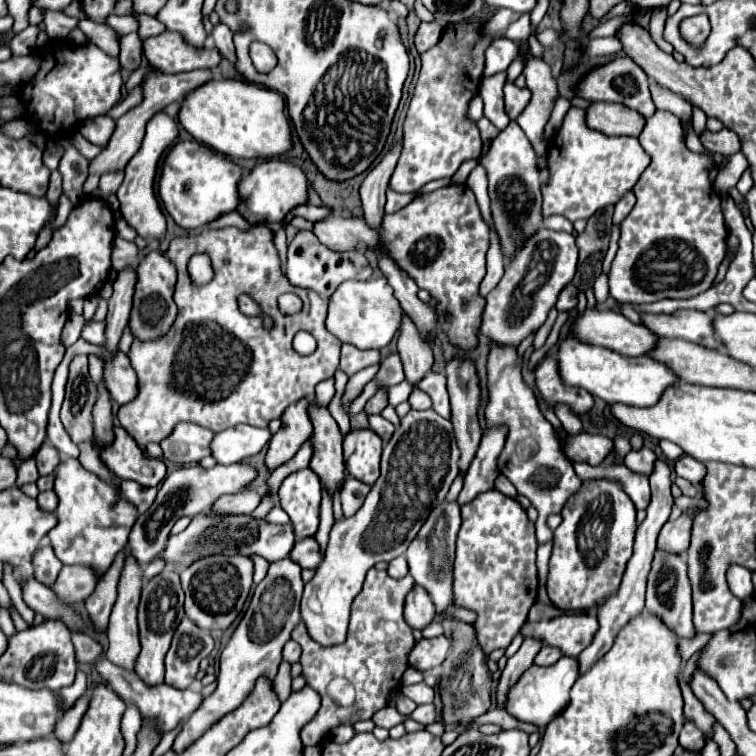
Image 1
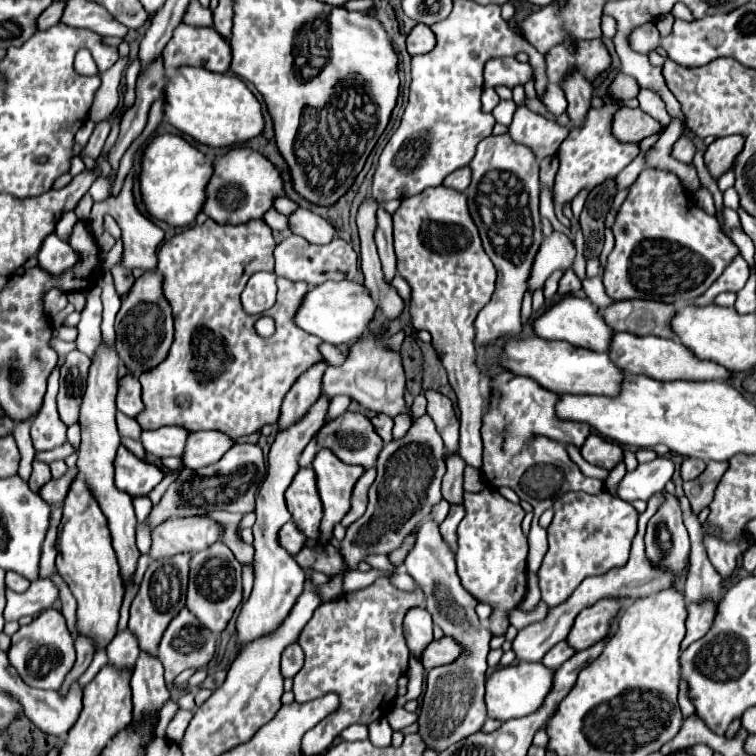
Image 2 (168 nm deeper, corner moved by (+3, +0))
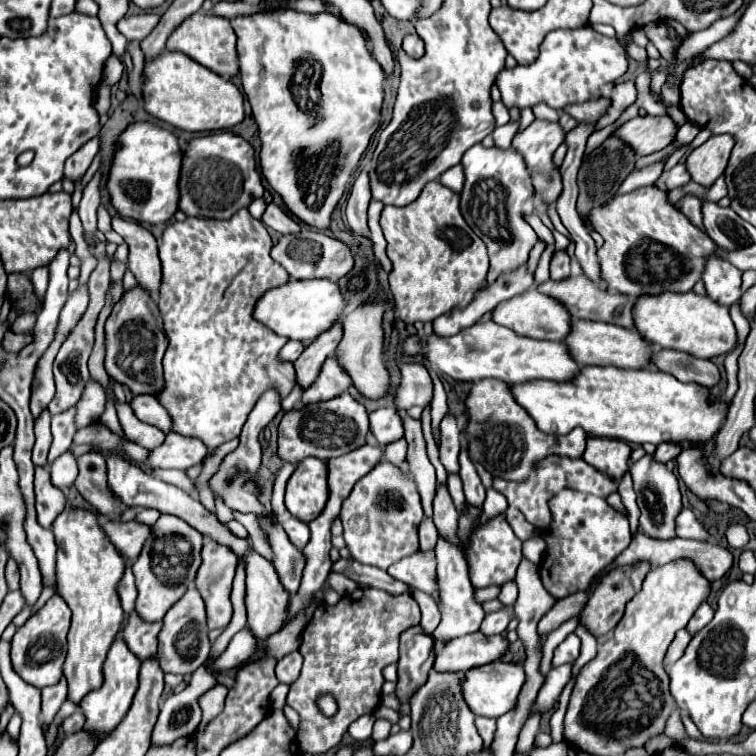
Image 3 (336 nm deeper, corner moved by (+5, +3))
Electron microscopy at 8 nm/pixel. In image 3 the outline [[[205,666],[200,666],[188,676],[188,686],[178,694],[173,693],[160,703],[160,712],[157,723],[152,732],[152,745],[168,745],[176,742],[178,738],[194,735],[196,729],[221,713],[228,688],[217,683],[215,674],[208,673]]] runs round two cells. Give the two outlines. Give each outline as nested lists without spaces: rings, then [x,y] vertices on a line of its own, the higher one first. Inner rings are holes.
[[[200,666],[188,676],[188,686],[178,694],[173,693],[160,703],[157,723],[152,732],[152,745],[168,745],[178,738],[194,735],[201,728],[202,710],[199,699],[203,693],[216,686],[215,674]]]
[[[217,683],[212,689],[209,689],[208,693],[201,695],[199,699],[200,708],[202,710],[201,726],[221,713],[227,694],[228,688],[226,688],[225,685],[223,686],[223,684]]]

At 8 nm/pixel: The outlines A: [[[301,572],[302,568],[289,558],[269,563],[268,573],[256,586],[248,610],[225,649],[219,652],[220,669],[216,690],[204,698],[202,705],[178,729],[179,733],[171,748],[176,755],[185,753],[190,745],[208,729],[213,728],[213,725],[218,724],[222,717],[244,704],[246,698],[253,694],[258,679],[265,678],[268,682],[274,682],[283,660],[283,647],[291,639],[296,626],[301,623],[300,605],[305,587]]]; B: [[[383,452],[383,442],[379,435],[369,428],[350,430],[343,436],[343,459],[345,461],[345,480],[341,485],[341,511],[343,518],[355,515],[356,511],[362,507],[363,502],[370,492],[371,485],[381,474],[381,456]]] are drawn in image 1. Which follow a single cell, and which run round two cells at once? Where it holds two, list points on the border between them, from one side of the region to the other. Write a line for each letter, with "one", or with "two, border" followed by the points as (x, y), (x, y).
A: one
B: two, border (346, 474), (348, 473), (363, 483), (370, 485)

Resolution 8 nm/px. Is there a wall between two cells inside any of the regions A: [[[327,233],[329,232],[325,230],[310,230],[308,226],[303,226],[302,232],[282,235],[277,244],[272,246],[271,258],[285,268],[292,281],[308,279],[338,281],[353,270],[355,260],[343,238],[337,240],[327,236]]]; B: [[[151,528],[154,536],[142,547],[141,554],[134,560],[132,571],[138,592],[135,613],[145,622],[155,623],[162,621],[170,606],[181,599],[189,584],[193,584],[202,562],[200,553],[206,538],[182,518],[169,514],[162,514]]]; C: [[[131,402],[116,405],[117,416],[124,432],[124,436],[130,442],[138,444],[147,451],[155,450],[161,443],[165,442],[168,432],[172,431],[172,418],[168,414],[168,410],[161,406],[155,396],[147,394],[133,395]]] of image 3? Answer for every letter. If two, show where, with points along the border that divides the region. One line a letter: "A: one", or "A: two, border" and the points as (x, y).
A: one
B: one
C: two, border (129, 404), (130, 409), (139, 419), (156, 426), (166, 434)

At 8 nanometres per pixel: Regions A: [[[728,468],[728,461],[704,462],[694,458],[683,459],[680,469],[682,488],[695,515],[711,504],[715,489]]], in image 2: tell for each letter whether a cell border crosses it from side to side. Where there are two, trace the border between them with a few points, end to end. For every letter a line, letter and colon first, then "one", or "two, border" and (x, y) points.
A: two, border (706, 462), (702, 471), (697, 476), (683, 482)

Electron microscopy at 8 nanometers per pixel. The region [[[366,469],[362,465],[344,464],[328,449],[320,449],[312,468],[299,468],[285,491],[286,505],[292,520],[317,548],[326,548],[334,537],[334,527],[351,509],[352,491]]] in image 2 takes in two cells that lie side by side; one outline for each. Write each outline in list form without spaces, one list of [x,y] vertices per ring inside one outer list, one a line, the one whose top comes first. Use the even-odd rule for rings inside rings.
[[[320,449],[312,463],[313,471],[316,474],[317,487],[322,507],[324,509],[323,518],[319,527],[319,537],[316,538],[314,544],[317,548],[326,548],[330,545],[329,541],[334,537],[334,527],[341,522],[343,517],[351,509],[352,491],[357,480],[363,476],[366,469],[362,465],[344,464],[334,454],[328,452],[328,449]]]
[[[299,468],[284,496],[295,525],[310,542],[316,541],[324,509],[313,468]]]

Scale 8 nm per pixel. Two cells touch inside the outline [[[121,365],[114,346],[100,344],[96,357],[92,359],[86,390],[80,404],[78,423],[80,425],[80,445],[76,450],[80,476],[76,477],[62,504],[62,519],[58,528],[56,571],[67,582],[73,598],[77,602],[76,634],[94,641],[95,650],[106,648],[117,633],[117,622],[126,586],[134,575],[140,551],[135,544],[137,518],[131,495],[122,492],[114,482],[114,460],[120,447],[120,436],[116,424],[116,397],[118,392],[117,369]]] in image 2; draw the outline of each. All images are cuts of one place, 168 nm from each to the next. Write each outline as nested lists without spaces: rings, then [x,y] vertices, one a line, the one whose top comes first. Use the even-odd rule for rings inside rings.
[[[100,344],[96,357],[92,359],[86,390],[80,404],[78,423],[80,425],[80,445],[76,450],[77,464],[80,476],[84,478],[90,495],[95,498],[97,504],[108,521],[108,529],[112,537],[112,545],[117,555],[121,575],[124,584],[128,585],[134,575],[137,559],[140,551],[135,544],[135,529],[137,518],[132,503],[131,495],[122,492],[114,482],[114,460],[117,448],[120,447],[120,436],[116,424],[116,397],[118,392],[117,369],[121,365],[120,359],[116,356],[114,346]]]
[[[77,476],[62,504],[62,519],[58,528],[56,571],[67,582],[77,602],[76,634],[94,641],[95,650],[106,648],[117,633],[117,622],[123,595],[123,576],[113,549],[108,521],[95,498],[90,495],[84,478]]]

